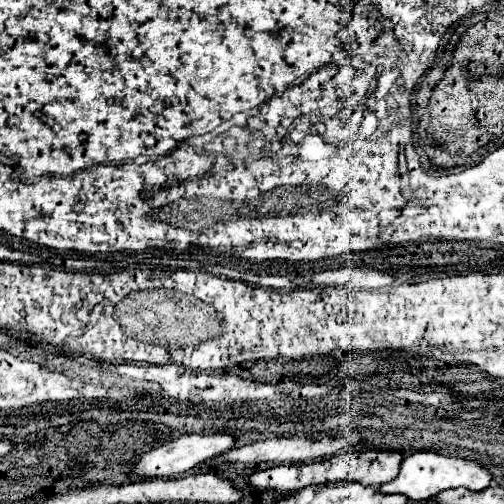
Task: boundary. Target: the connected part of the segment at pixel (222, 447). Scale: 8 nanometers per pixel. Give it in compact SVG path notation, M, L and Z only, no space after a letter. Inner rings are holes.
M189 433L189 435L181 435L179 439L175 439L171 443L165 443L157 449L151 449L145 455L141 455L139 463L131 471L141 475L141 477L179 477L185 471L193 469L195 465L199 465L203 461L209 461L211 457L215 457L219 453L225 453L225 451L233 449L235 441L237 439L233 435L227 435L227 433L209 433L209 435Z

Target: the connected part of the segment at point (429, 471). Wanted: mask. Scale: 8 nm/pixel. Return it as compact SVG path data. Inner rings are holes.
M419 451L419 453L413 453L413 455L405 457L403 463L401 463L401 471L395 477L395 481L391 481L387 485L381 485L379 491L383 491L383 493L403 493L411 501L423 501L423 499L435 497L437 493L441 493L445 489L453 489L453 487L467 487L471 491L483 491L485 487L489 487L491 479L493 479L493 475L489 473L489 469L479 465L477 461L445 457L445 455L431 453L431 451Z

